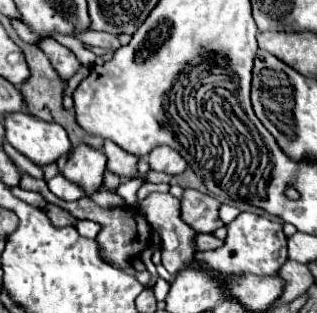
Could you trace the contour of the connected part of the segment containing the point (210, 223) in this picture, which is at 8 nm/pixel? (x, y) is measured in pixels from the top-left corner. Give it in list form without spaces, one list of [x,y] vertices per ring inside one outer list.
[[[184,190],[182,196],[182,220],[196,232],[212,234],[216,228],[224,226],[218,216],[220,202],[214,196],[202,194],[198,190]]]

